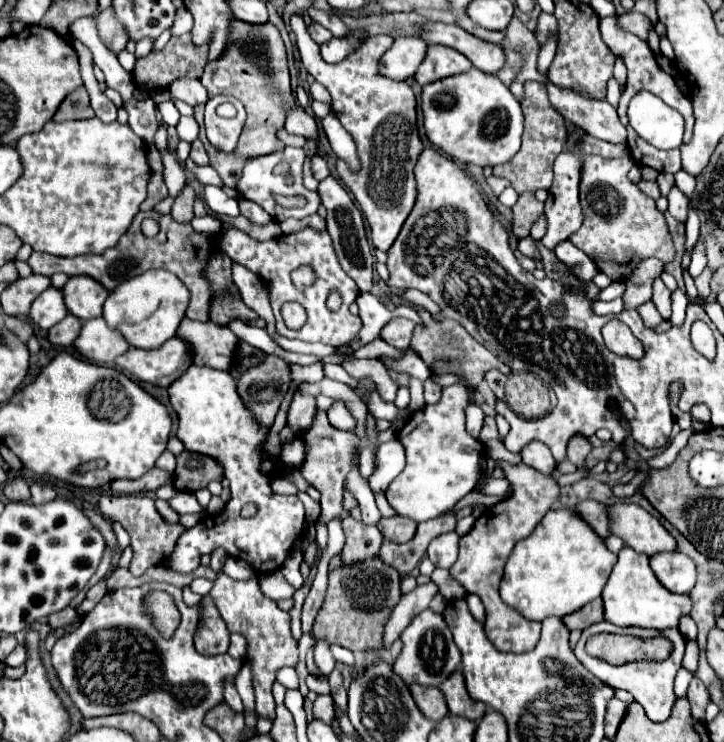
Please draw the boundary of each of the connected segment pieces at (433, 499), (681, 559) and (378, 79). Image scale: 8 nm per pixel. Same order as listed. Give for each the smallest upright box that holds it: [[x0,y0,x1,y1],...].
[[387,386,485,522],[651,552,695,594],[291,16,425,252]]

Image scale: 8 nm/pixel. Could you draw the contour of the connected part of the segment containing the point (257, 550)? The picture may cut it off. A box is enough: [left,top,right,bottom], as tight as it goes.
[167,366,305,574]

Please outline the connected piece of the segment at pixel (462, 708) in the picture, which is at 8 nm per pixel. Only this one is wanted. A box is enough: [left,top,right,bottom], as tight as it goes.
[439,668,487,722]

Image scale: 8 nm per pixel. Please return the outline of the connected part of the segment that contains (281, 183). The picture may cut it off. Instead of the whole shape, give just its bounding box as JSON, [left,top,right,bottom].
[237,148,321,222]

